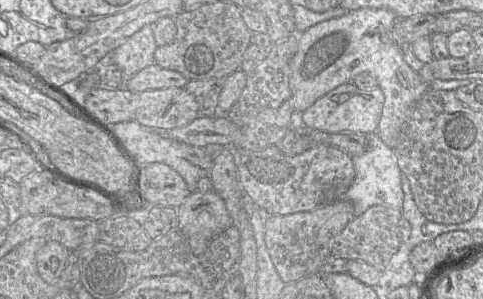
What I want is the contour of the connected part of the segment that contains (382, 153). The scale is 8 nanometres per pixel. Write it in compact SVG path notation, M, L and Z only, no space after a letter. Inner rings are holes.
M377 132L367 134L367 149L357 156L353 156L353 164L355 169L354 181L345 195L345 199L349 200L354 207L354 217L362 215L372 206L383 205L392 209L402 209L404 193L402 190L401 170L397 163L395 152L388 147L379 137Z

